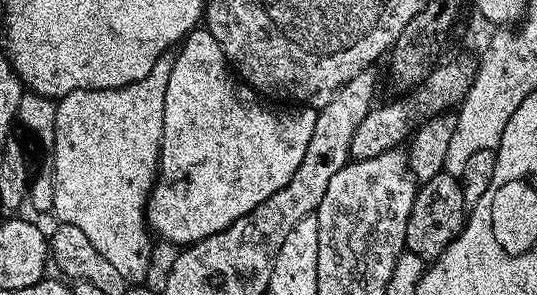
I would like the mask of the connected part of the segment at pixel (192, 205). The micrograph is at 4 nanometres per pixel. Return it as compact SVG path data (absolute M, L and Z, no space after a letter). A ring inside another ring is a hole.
M206 28L192 30L183 39L177 53L179 55L174 55L171 63L169 88L165 88L165 124L163 125L163 139L159 149L159 173L155 179L154 186L151 187L145 218L149 223L150 229L156 235L159 233L164 238L164 243L174 244L182 248L192 246L195 242L205 240L209 236L229 228L229 224L233 224L237 220L241 220L241 216L253 212L253 208L257 208L257 204L269 200L269 196L273 196L273 192L285 188L285 184L289 184L289 180L293 180L293 172L297 172L297 168L301 168L301 160L305 157L305 148L309 148L309 139L313 136L313 124L317 124L319 110L316 107L302 104L296 105L294 107L296 110L274 110L273 107L266 106L266 104L271 104L264 101L246 82L236 77L231 67L227 64L227 57L221 48L221 44L217 44L217 40L213 40L213 36Z

